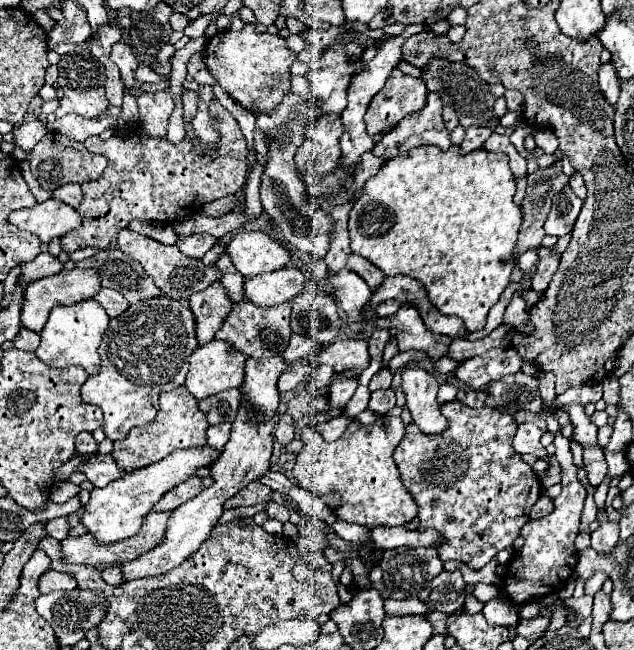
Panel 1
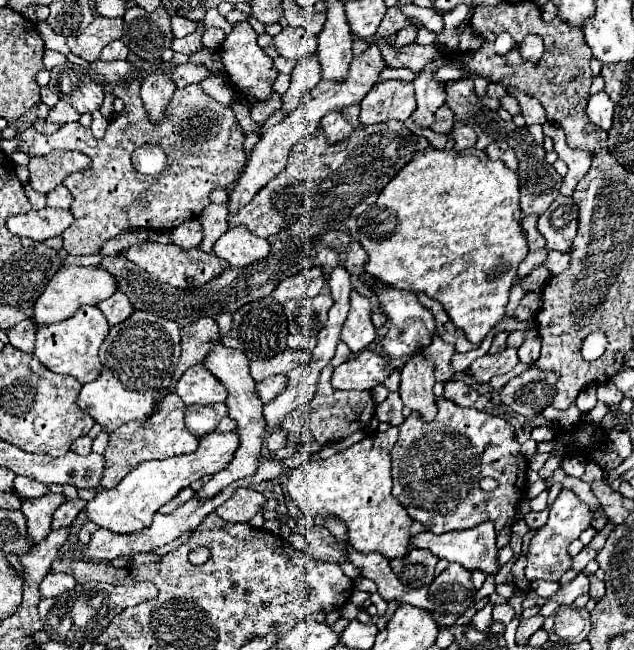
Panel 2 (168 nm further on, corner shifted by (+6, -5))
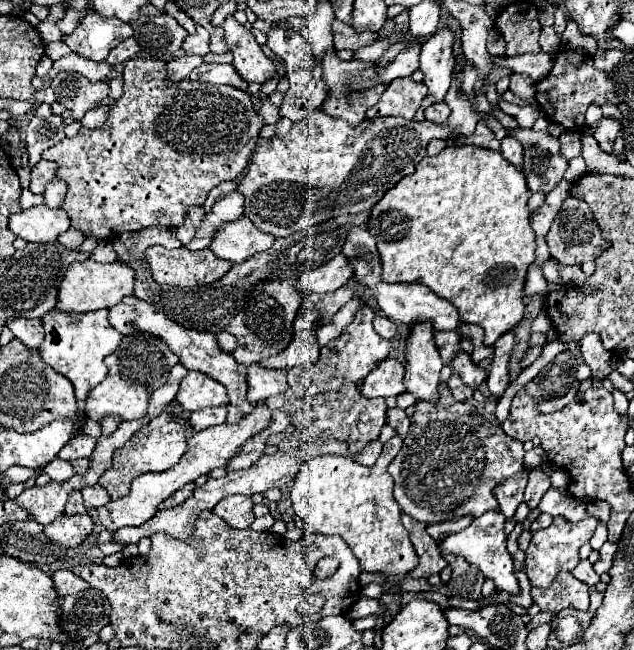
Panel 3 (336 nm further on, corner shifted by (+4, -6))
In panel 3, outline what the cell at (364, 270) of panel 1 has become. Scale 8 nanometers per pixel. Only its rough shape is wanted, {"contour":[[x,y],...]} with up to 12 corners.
{"contour":[[434,333],[442,361],[450,365],[460,349],[458,333]]}

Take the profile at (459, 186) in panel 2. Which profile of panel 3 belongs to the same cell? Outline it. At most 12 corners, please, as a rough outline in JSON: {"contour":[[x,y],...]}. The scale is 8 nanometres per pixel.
{"contour":[[424,157],[372,209],[382,279],[448,299],[484,345],[524,313],[524,173]]}

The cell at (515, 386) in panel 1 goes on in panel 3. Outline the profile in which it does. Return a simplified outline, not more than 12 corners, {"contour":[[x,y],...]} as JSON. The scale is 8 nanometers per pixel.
{"contour":[[556,355],[528,385],[542,413],[564,409],[578,391],[576,357]]}

